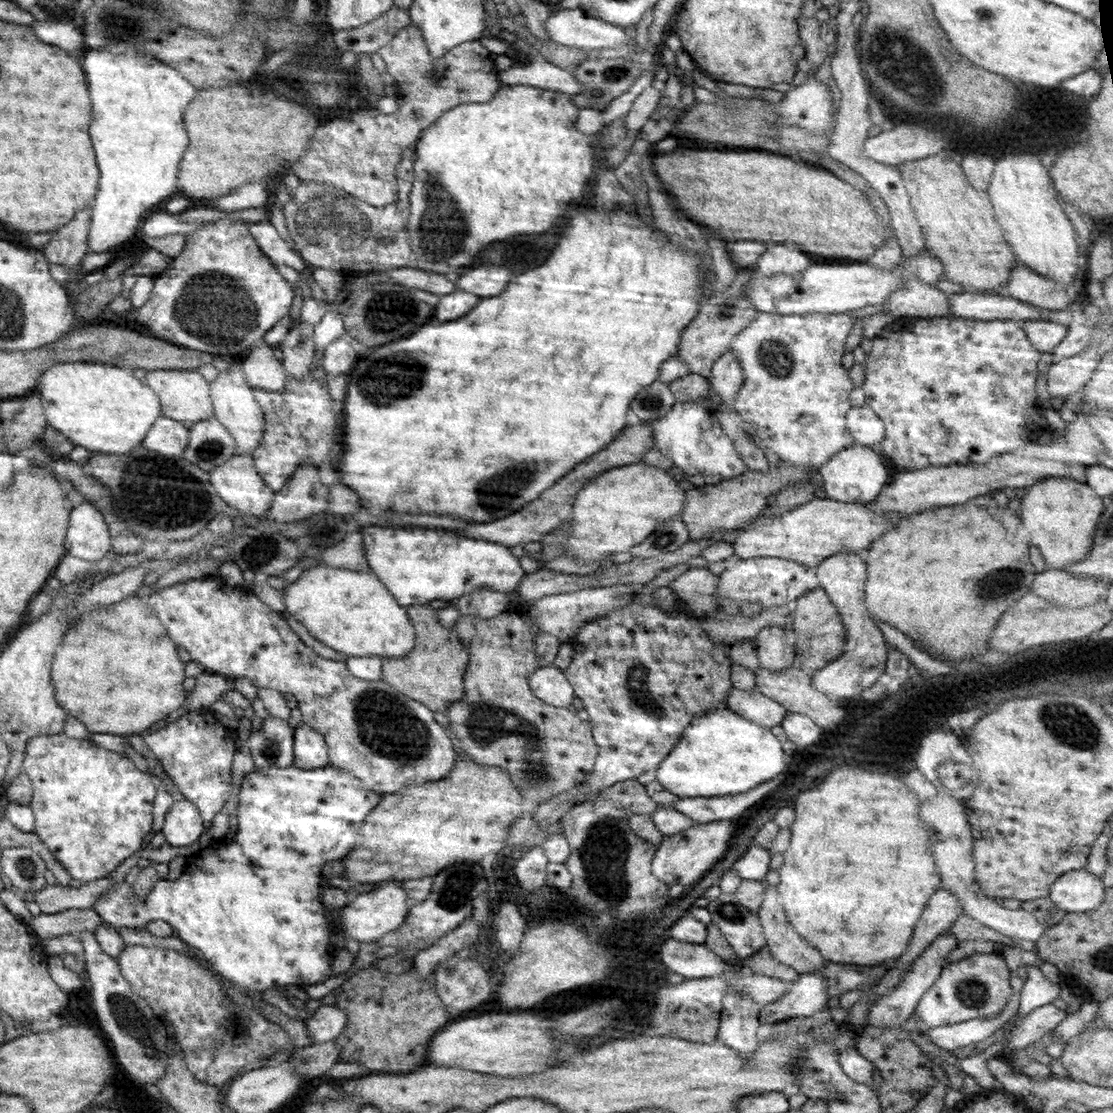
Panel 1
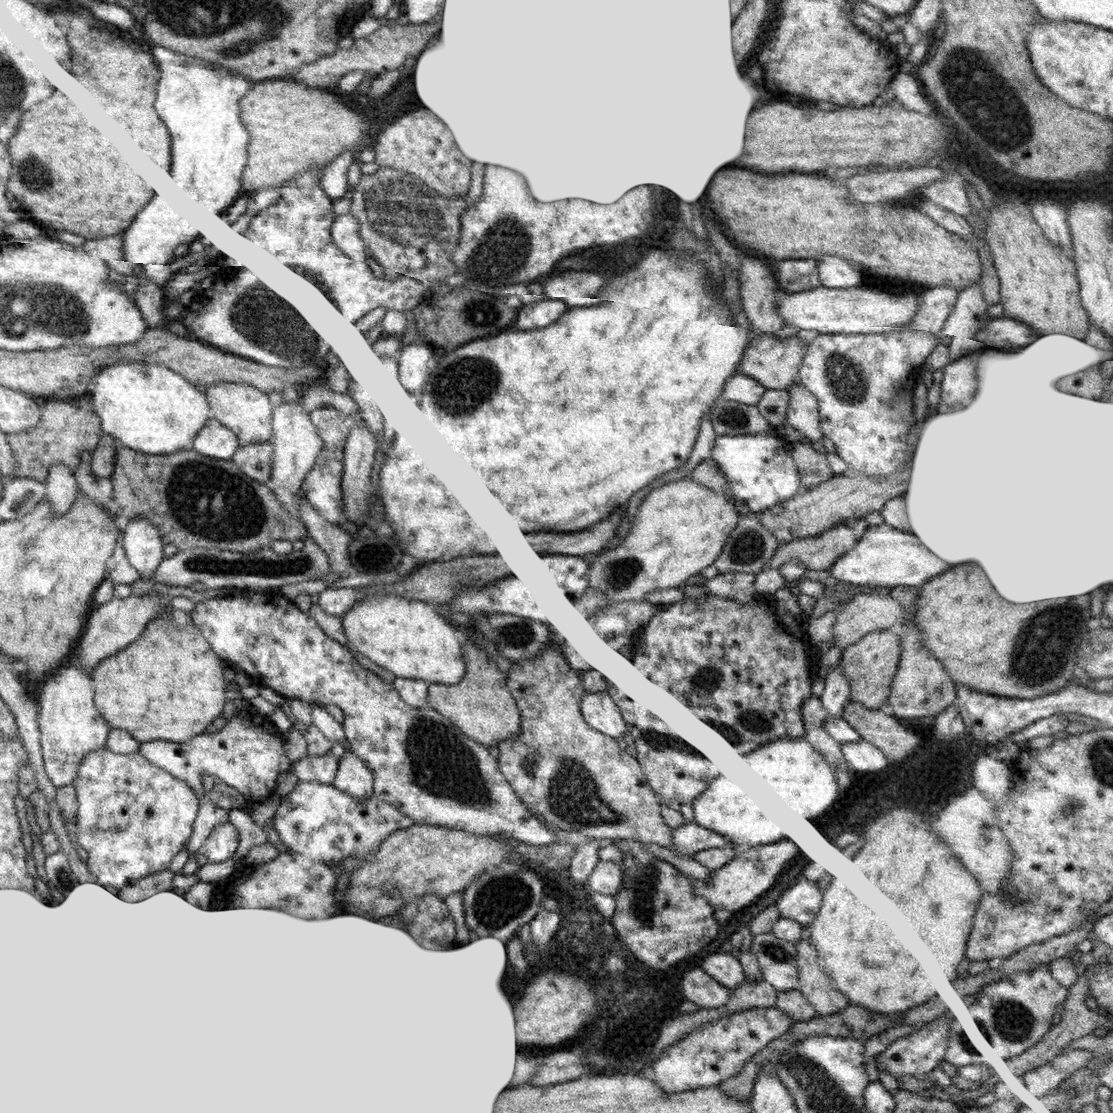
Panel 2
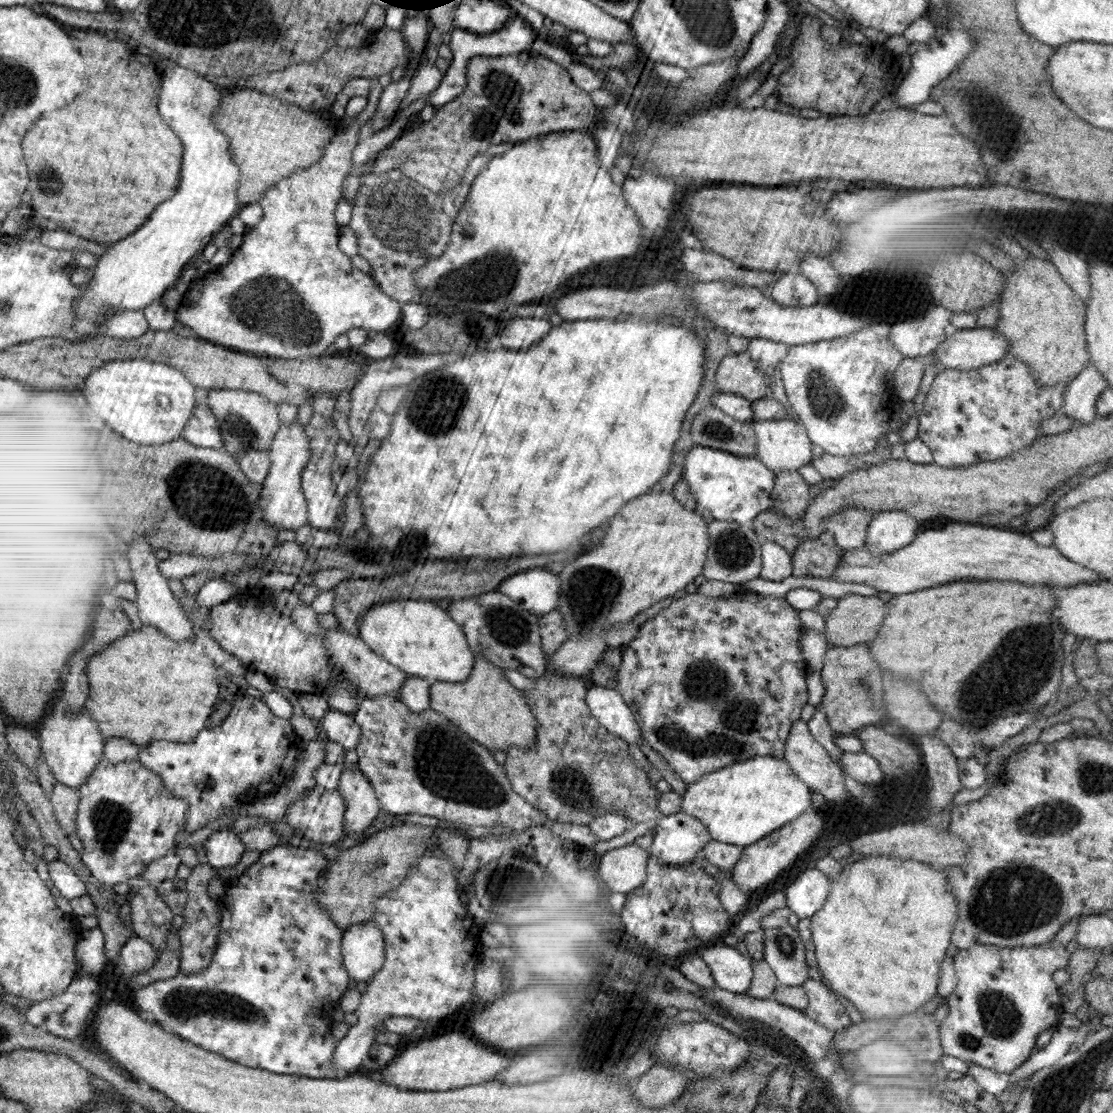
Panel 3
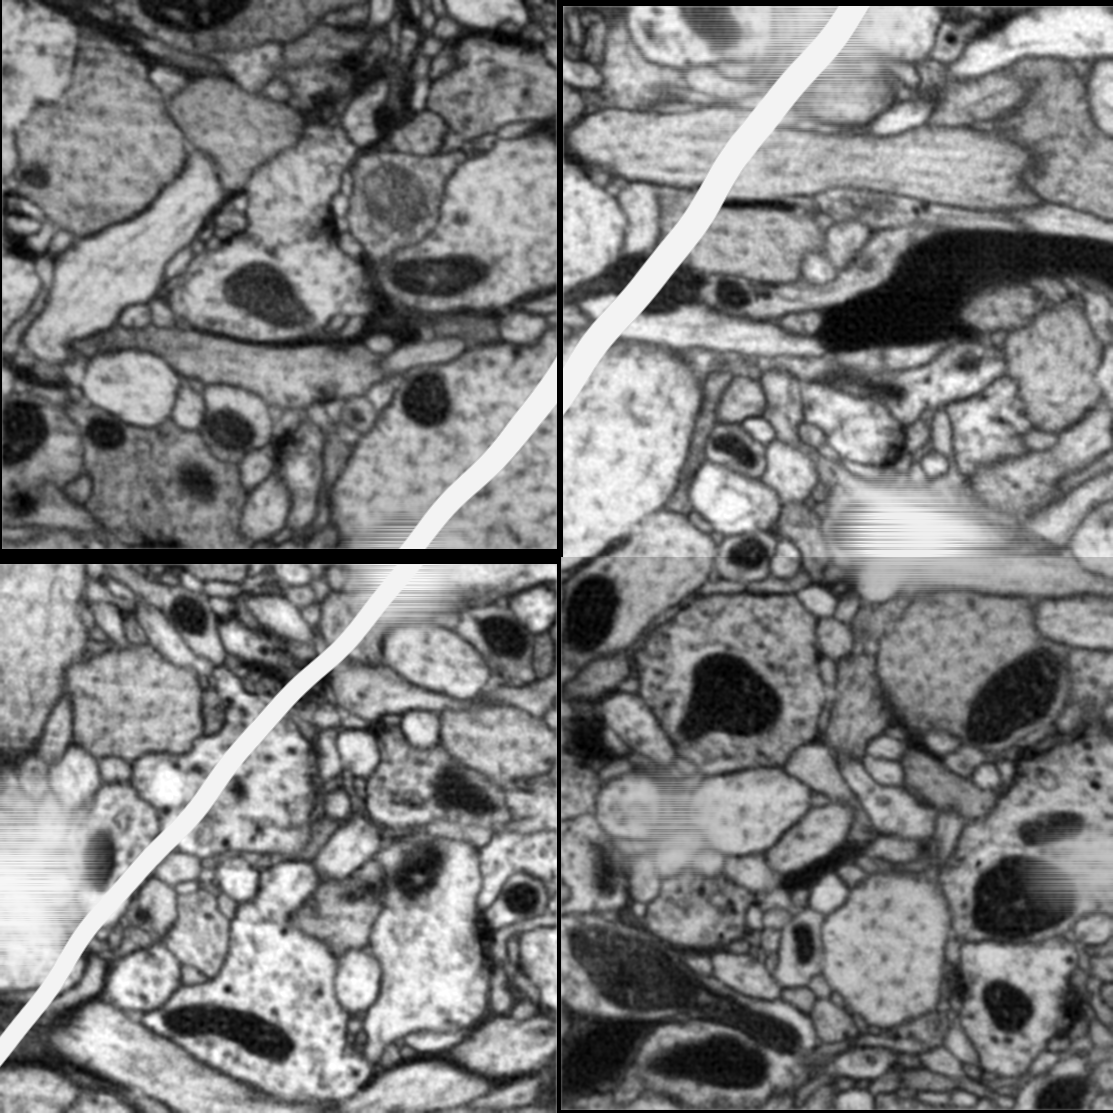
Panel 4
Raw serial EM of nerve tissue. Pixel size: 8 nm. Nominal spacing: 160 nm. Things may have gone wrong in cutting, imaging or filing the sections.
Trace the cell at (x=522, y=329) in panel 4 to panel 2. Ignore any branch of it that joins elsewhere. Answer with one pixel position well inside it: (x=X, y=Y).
(x=538, y=316)

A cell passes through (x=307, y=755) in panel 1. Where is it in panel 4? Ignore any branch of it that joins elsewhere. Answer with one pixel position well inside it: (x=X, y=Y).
(x=357, y=843)

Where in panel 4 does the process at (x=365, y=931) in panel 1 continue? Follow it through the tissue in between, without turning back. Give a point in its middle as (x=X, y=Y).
(x=360, y=979)

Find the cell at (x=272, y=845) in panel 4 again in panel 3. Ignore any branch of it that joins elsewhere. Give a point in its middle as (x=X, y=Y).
(x=253, y=754)

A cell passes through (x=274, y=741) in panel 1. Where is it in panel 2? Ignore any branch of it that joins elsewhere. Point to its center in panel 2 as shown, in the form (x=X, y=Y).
(x=322, y=771)

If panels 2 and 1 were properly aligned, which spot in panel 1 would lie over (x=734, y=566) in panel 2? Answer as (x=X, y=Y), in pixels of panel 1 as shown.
(x=667, y=552)

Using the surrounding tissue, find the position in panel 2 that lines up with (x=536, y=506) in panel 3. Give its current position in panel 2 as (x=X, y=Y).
(x=555, y=497)

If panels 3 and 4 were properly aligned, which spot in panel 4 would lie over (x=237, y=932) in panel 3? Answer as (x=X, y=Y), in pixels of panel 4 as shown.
(x=245, y=946)

